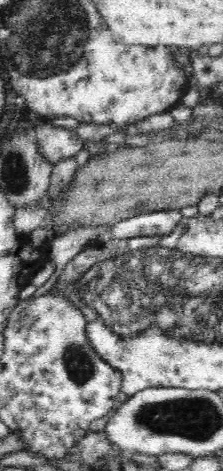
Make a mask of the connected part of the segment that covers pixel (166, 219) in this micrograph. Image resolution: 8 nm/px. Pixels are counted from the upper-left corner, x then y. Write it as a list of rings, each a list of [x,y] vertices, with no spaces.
[[[161,210],[136,215],[113,224],[112,238],[131,238],[137,236],[171,235],[179,221],[183,219],[180,210]]]

